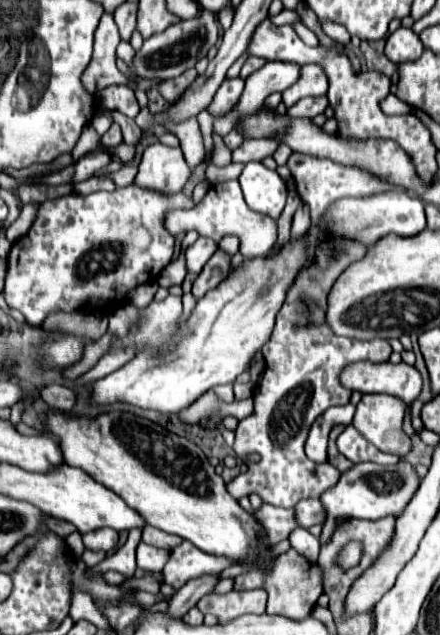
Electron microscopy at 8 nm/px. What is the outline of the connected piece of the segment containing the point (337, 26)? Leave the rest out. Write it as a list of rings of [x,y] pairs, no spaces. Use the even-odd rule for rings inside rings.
[[[325,21],[325,23],[323,23],[323,31],[325,31],[331,39],[335,39],[335,41],[339,41],[339,43],[343,43],[343,45],[349,43],[349,31],[347,31],[345,25],[341,25],[341,23]]]

